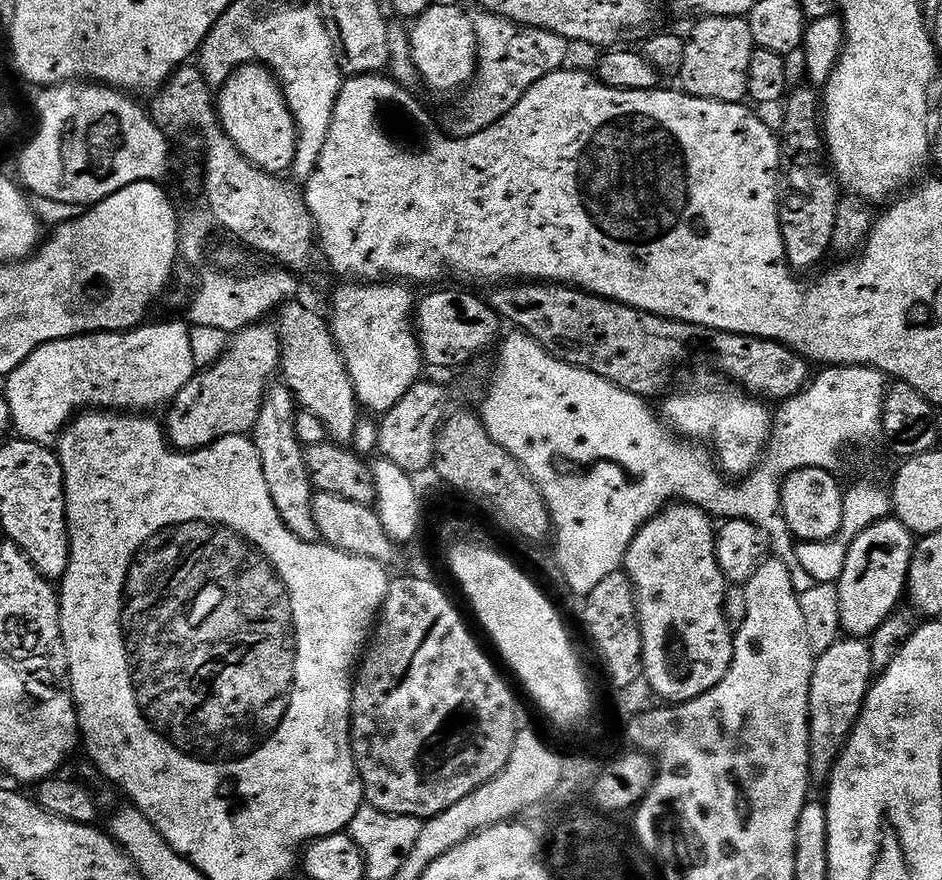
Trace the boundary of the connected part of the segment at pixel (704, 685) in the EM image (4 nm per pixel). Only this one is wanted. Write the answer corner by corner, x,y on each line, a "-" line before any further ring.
677,503
675,506
669,506
652,520
641,526
634,542
628,547
628,553
624,556
622,565
623,571
627,573
629,579
636,590
636,606
639,613
642,654
644,655
644,677
649,686
661,696
664,702
683,702
694,700
700,695
706,694
711,688
718,686
722,682
724,675
731,668
733,637
734,632
728,628
726,614
724,613
724,597
729,590
729,583
724,579
722,570
718,566
716,557
716,533
713,517
700,508
694,508
686,504

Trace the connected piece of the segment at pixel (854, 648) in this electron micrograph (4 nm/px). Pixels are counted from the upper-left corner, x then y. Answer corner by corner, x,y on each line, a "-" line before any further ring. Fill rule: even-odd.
841,638
834,646
830,646
830,650
819,653
815,657
809,700
809,766
811,775
817,781
820,779
821,782
824,782
831,777
836,759
840,757
845,744
848,743
856,719
860,717
860,712
864,709
864,699
868,697
868,689
872,687
873,683
872,650
867,639

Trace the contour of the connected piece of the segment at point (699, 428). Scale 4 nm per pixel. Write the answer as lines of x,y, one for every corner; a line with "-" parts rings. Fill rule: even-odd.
692,388
677,396
669,395
663,401
662,419
675,435
689,442
703,442
710,446
719,467
729,477
743,478
756,469
767,449
774,416
767,403
736,390
731,391
727,392
724,388

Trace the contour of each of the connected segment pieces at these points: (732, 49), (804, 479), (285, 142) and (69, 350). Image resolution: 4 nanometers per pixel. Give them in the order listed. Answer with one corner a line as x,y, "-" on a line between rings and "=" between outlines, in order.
709,16
687,37
684,57
678,69
683,91
689,96
703,100
721,100
727,104
738,104
745,99
748,90
750,58
754,51
752,35
747,19
731,16
718,18
=
800,468
784,479
784,487
780,490
780,511
783,523
797,541
821,544
823,540
833,540
840,533
844,513
844,492
834,477
832,472
821,468
=
244,64
232,72
216,96
217,116
224,134
256,168
272,175
284,174
295,165
296,123
275,76
263,64
=
73,339
44,343
5,379
5,392
11,427
19,439
44,447
53,447
60,433
78,413
86,408
79,396
80,364

